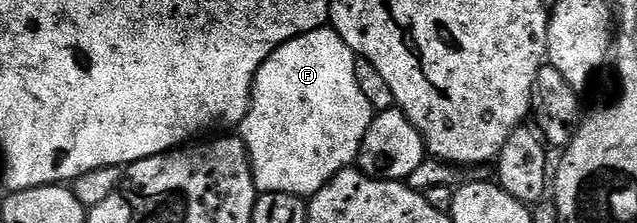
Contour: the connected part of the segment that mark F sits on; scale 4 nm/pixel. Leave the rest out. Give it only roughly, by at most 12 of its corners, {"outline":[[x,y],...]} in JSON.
{"outline":[[325,24],[260,65],[238,137],[260,194],[314,195],[374,111]]}

